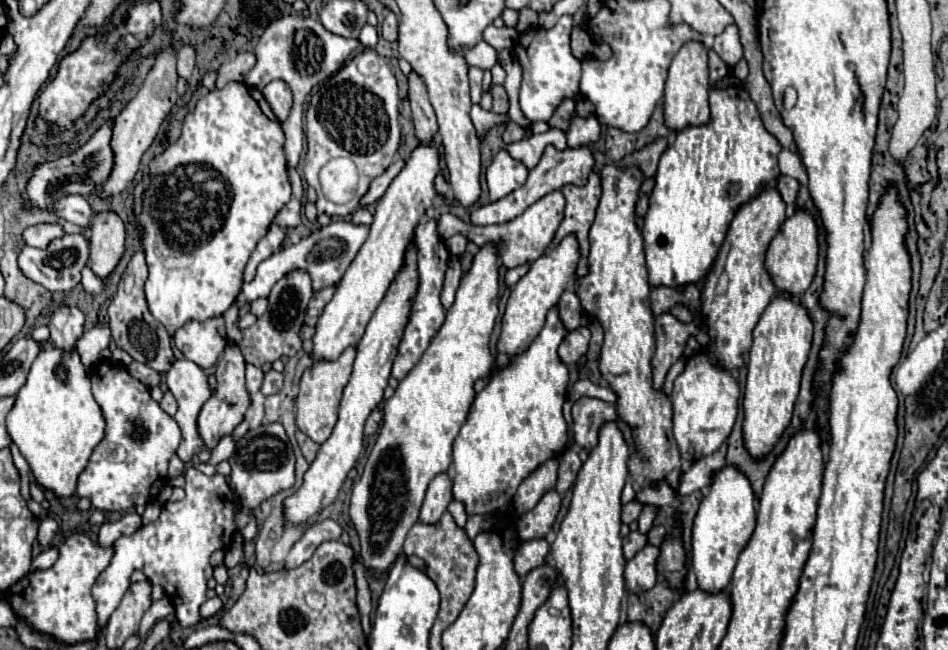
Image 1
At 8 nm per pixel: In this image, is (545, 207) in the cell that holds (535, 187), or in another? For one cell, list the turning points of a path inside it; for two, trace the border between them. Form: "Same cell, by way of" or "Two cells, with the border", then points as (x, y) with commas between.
Two cells, with the border (471, 223), (476, 226), (505, 224), (521, 216), (532, 204), (538, 202), (546, 194), (561, 190)

